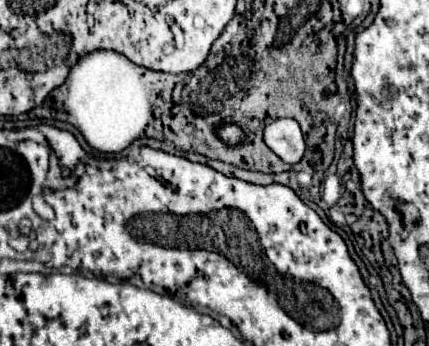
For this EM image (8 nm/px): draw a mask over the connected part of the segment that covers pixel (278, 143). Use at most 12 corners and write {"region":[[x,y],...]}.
{"region":[[295,119],[263,129],[265,145],[285,163],[299,163],[305,139]]}

